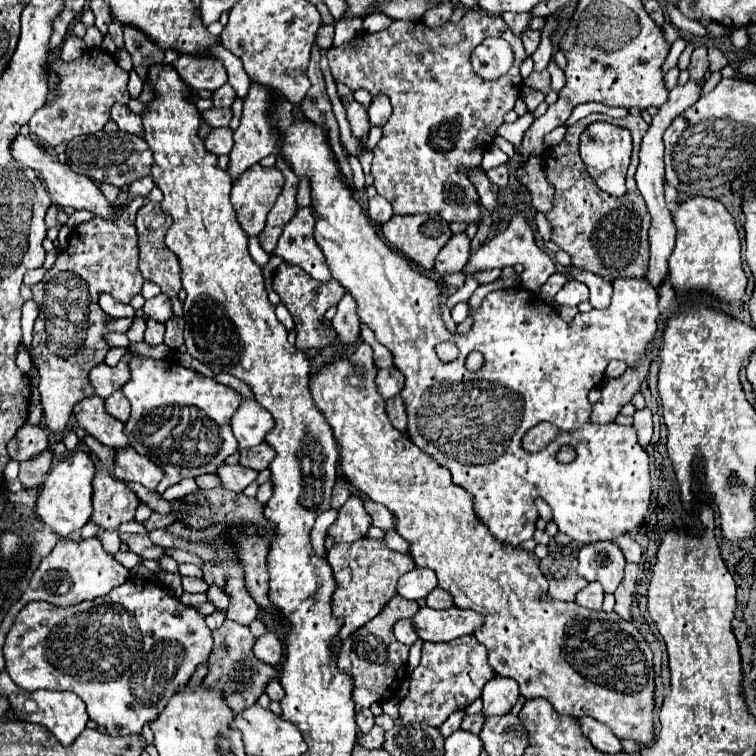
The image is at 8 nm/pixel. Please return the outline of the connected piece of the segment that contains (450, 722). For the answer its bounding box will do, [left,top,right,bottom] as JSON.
[439,711,465,737]

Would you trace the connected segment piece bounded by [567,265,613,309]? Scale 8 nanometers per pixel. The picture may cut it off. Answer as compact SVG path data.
M569 267L567 269L567 275L571 279L577 279L581 283L585 283L589 287L589 301L595 309L605 309L609 307L609 301L611 301L611 295L613 295L613 287L609 281L601 281L601 277L585 271L585 269L577 269L577 267Z

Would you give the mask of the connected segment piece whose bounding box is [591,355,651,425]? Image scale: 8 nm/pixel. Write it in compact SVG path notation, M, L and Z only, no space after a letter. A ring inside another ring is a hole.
M645 355L637 369L627 369L623 377L609 379L607 385L601 389L601 393L603 393L601 401L597 401L593 405L591 421L601 423L601 425L613 423L615 417L619 415L621 407L631 403L633 395L639 391L641 381L647 377L649 365L651 365L651 355Z

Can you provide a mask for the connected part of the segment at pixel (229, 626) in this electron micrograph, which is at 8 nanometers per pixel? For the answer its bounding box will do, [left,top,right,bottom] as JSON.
[203,619,277,713]

